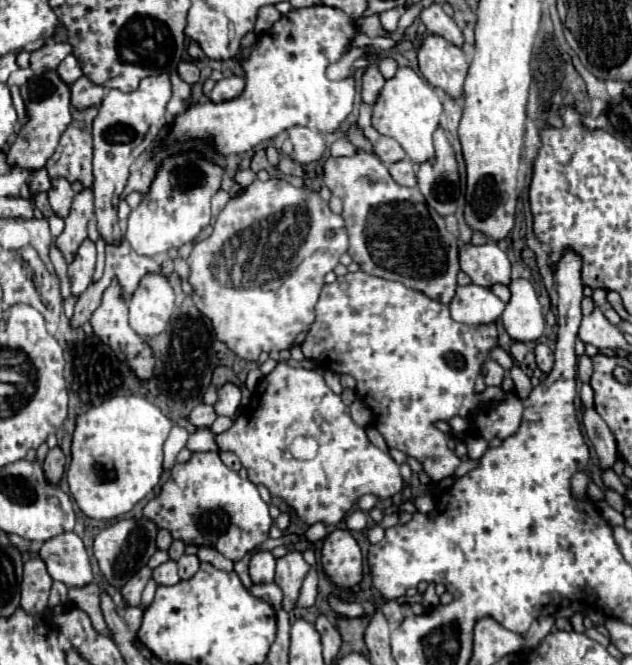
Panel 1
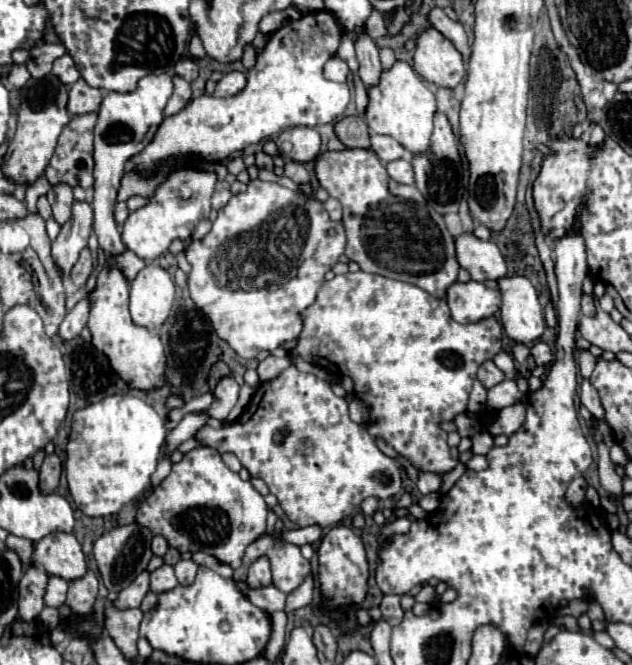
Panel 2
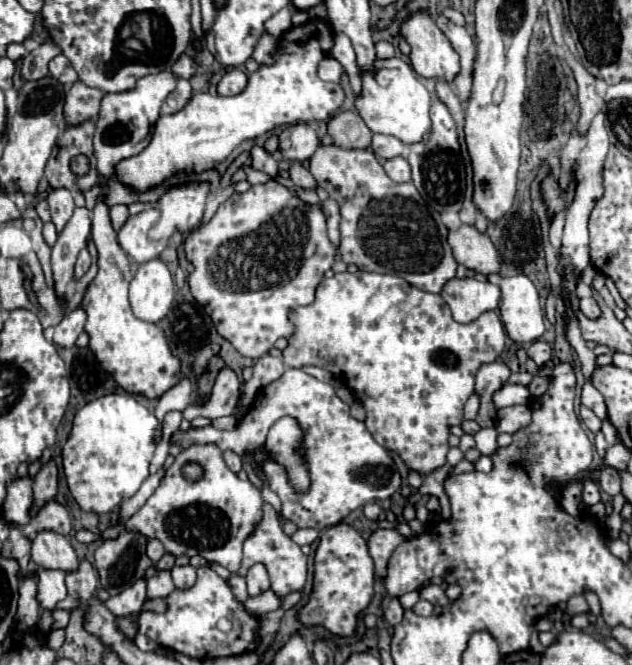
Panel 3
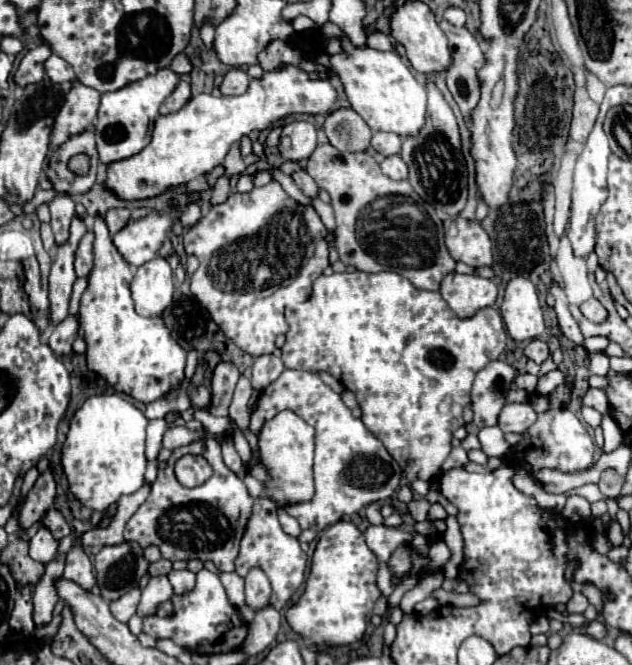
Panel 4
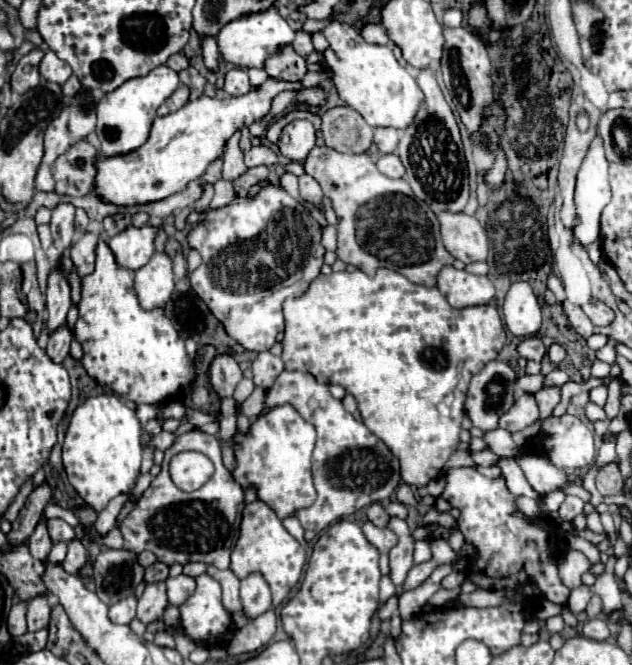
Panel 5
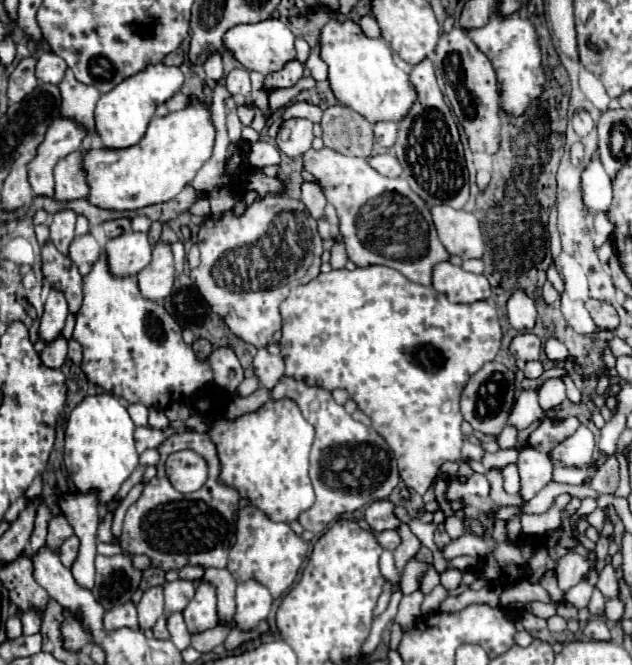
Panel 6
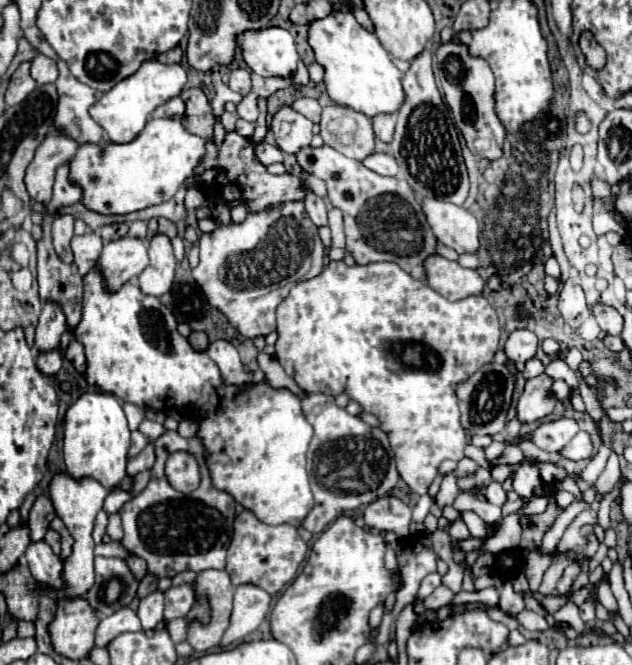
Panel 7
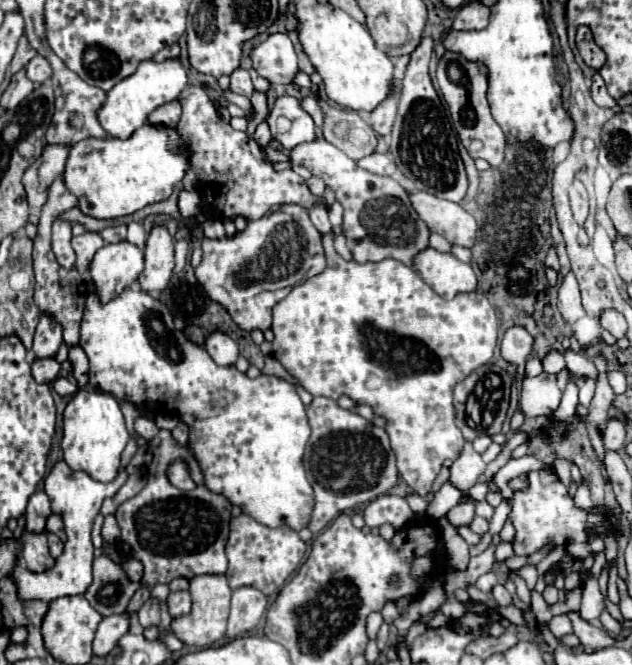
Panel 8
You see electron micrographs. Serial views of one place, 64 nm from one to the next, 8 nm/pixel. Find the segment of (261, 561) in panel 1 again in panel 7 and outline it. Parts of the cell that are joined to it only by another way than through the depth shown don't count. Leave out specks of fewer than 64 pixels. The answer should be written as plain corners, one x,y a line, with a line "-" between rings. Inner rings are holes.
254,584
238,586
234,592
234,610
230,626
222,638
222,644
232,644
254,632
270,612
270,600
270,594

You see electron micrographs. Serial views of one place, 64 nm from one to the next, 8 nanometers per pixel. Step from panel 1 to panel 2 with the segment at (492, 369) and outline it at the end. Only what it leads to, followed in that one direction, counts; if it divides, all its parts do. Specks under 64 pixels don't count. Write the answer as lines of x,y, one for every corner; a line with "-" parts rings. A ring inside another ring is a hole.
488,360
488,362
484,362
484,364
480,366
480,370
478,370
478,380
482,382
482,386
484,386
486,390
490,390
492,386
496,386
496,384
500,384
500,382
504,380
504,372
502,372
492,360

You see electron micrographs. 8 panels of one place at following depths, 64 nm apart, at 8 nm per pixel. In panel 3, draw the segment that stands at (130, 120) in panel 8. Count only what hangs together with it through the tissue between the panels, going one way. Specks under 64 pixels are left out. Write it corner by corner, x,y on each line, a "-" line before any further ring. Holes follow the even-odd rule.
160,72
156,76
144,76
136,82
136,88
116,94
104,94
100,106
100,118
94,134
94,154
98,160
98,174
104,178
114,176
114,166
130,156
142,152
152,138
154,124
160,116
160,106
166,96
176,88
176,76
172,72

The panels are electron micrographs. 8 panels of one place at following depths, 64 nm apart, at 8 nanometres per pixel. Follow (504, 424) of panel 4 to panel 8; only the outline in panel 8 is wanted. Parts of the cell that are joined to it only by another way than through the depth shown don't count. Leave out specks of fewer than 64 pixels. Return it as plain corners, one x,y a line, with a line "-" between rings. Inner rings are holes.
542,372
538,376
525,377
520,394
520,410
524,412
524,416
550,416
558,408
560,398
562,398
562,392
556,386
556,376
554,374

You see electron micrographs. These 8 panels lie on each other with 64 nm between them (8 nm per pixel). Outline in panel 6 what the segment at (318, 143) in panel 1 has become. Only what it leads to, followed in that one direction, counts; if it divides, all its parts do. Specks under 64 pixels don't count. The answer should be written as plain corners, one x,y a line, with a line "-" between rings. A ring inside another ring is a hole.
290,118
290,120
282,122
282,128
288,128
290,136
288,136
288,140
278,138
278,148
290,158
302,156
310,148
312,138
314,138
312,122
306,118

